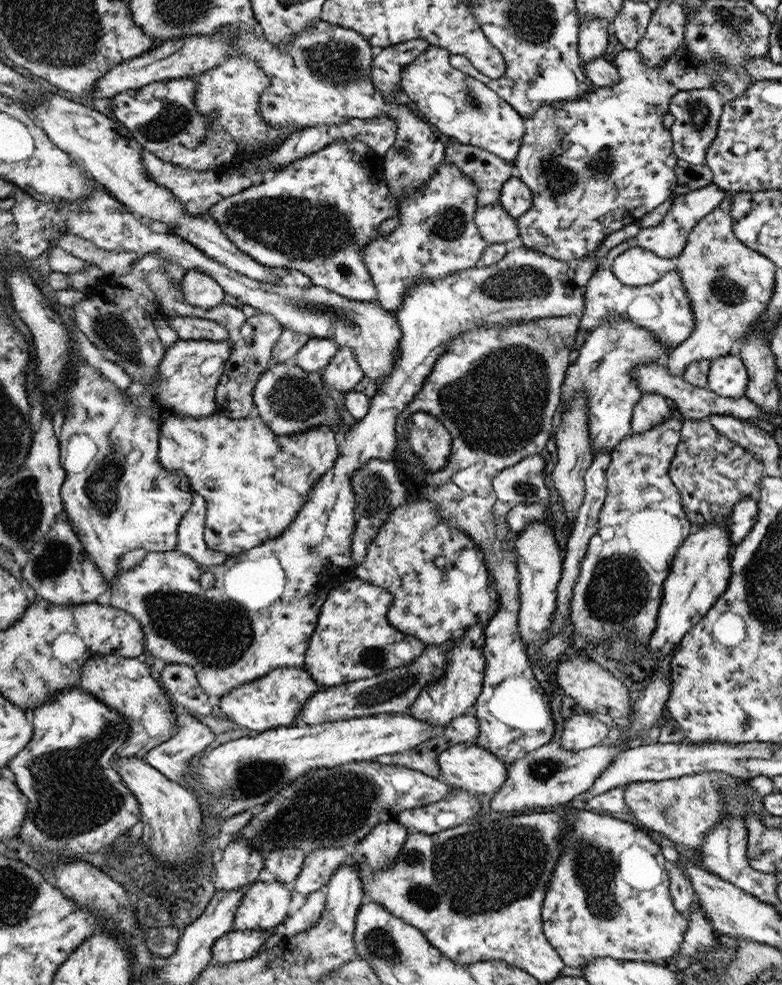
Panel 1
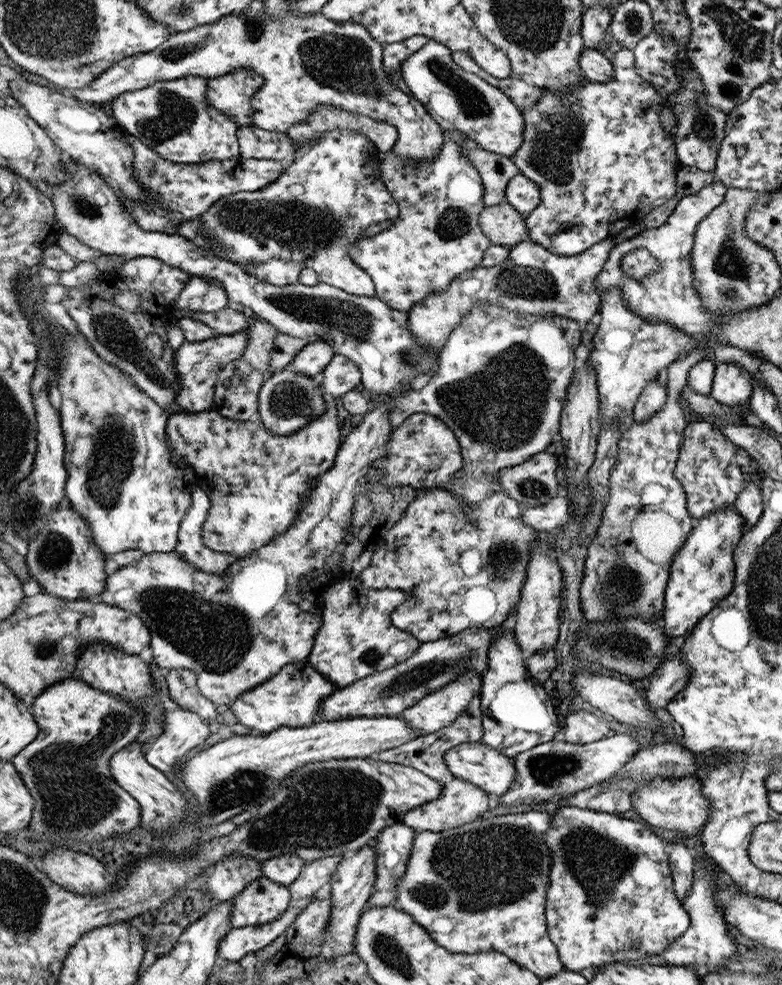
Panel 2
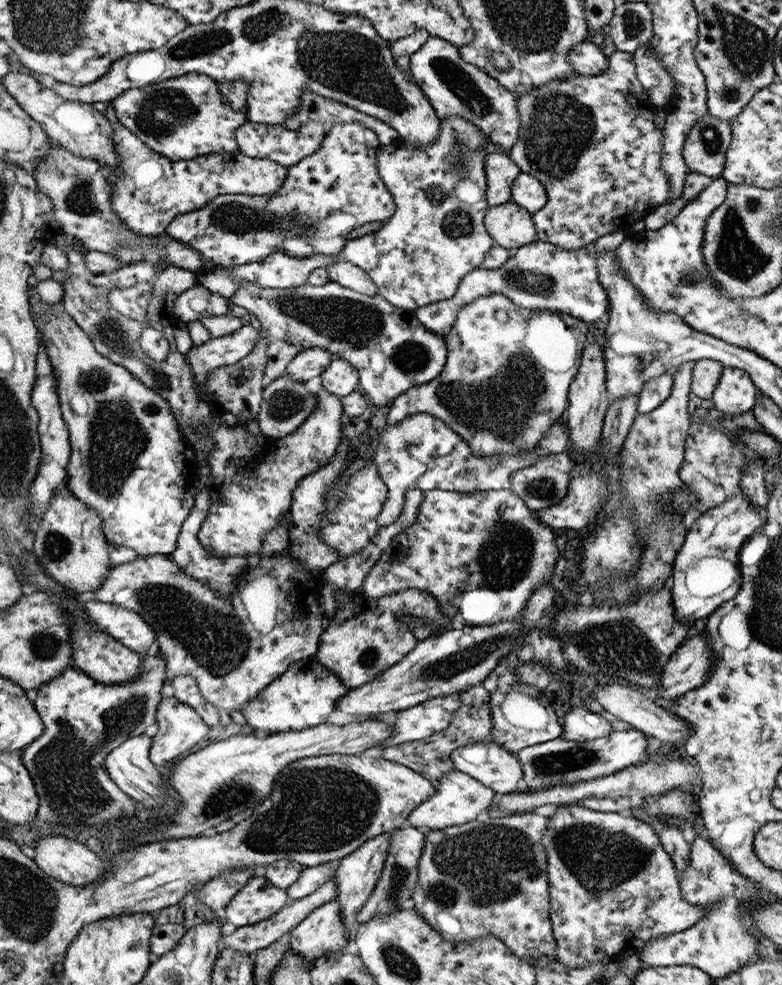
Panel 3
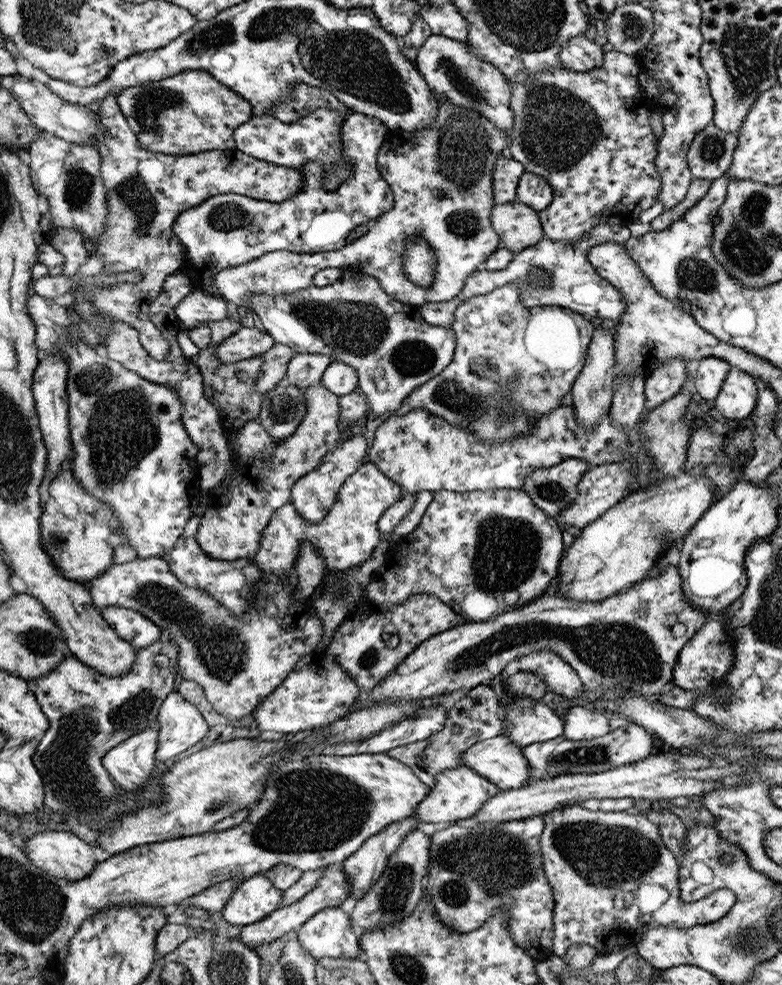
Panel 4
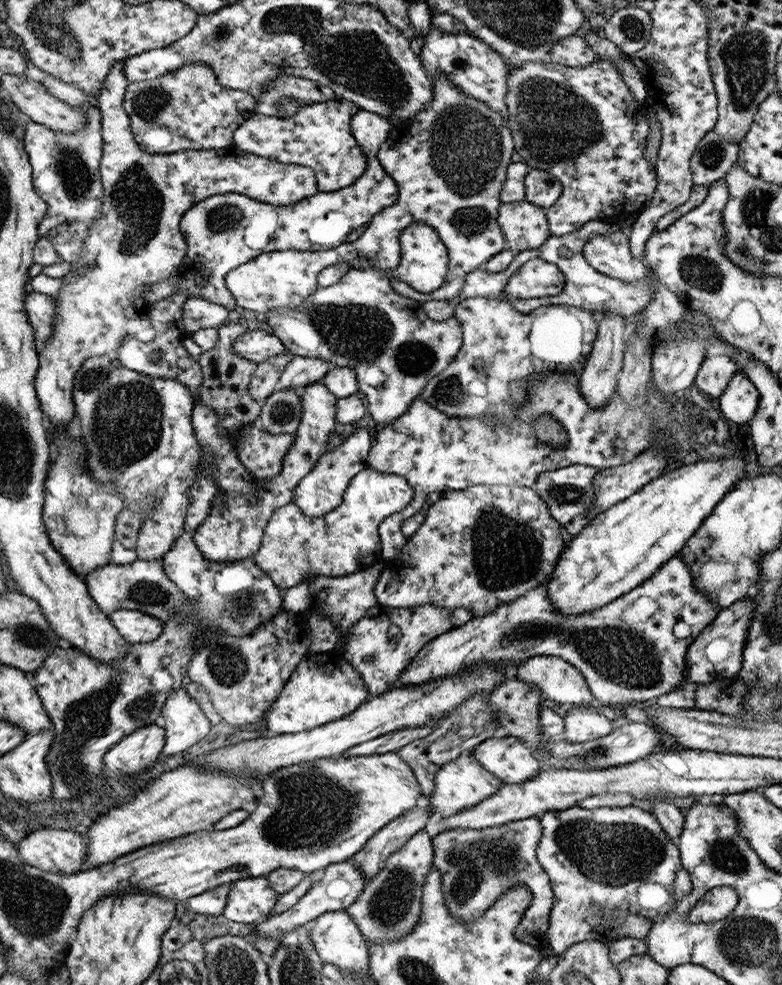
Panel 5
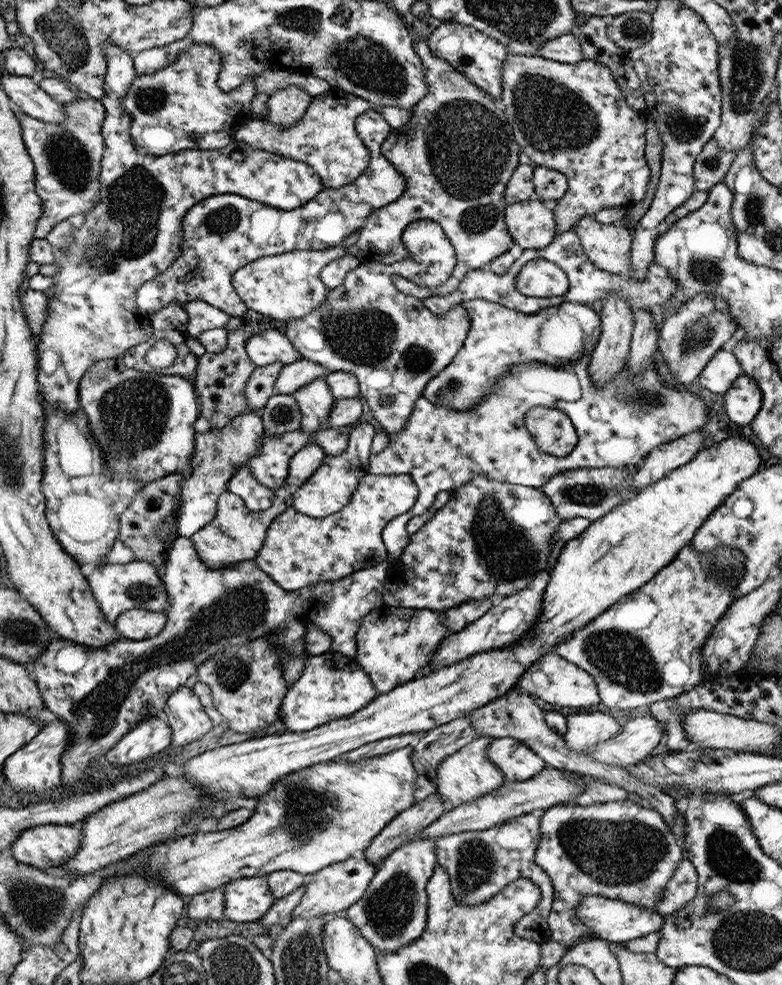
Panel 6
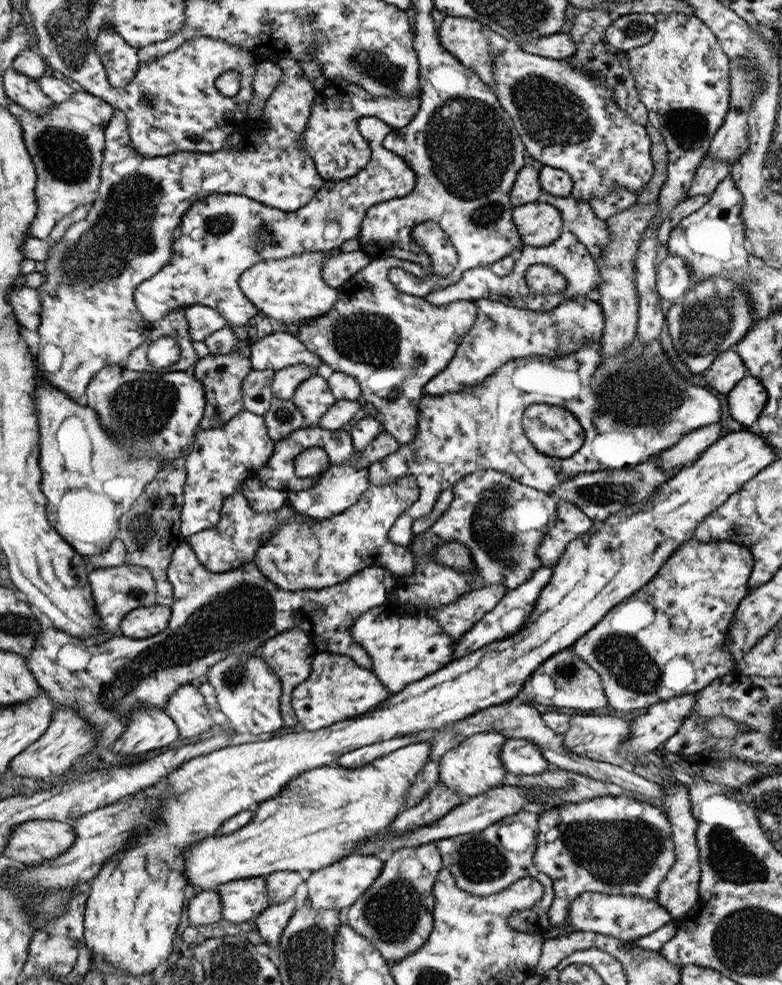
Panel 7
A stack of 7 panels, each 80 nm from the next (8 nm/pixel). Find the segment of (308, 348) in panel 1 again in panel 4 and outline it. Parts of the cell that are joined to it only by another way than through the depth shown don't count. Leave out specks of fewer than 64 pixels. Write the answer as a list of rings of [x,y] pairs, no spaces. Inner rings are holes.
[[[295,353],[288,363],[285,377],[278,385],[310,387],[320,383],[332,359],[320,353]]]

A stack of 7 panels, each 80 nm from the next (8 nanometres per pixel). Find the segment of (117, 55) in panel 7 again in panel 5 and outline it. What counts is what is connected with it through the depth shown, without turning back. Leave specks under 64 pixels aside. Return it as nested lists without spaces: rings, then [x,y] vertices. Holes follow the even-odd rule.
[[[119,60],[107,74],[102,92],[94,99],[102,111],[104,154],[100,175],[103,176],[104,184],[103,207],[100,218],[89,226],[78,265],[72,266],[70,272],[63,277],[64,284],[59,295],[55,297],[58,301],[55,302],[53,335],[44,342],[40,351],[37,393],[39,401],[42,402],[42,409],[48,415],[48,434],[51,436],[55,436],[55,432],[61,428],[73,427],[76,418],[74,380],[88,358],[113,356],[123,344],[123,338],[128,335],[134,335],[140,342],[152,342],[157,336],[148,314],[150,306],[147,306],[143,296],[149,286],[172,277],[188,254],[186,236],[183,235],[180,225],[184,214],[192,209],[192,206],[199,205],[206,198],[225,193],[242,194],[274,206],[294,206],[304,198],[310,198],[320,192],[318,176],[312,167],[240,152],[234,145],[218,150],[183,150],[172,154],[151,155],[136,142],[131,130],[130,116],[123,107],[128,85],[126,60]]]

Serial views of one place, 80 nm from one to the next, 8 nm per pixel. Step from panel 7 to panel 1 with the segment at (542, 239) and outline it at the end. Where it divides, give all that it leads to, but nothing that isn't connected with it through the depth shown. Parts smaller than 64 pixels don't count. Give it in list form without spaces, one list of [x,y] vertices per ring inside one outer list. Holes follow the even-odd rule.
[[[494,202],[489,206],[479,207],[475,222],[480,233],[489,245],[504,244],[519,238],[519,222],[512,218],[507,208]]]

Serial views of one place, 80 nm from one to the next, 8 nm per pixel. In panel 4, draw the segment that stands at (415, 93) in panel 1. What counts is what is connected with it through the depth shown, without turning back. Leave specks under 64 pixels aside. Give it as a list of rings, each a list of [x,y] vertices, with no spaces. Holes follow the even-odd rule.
[[[431,34],[418,49],[415,67],[426,79],[438,102],[447,98],[456,106],[485,116],[500,130],[510,135],[515,122],[515,111],[511,106],[511,85],[497,66],[471,52],[467,40],[460,42],[444,35]]]

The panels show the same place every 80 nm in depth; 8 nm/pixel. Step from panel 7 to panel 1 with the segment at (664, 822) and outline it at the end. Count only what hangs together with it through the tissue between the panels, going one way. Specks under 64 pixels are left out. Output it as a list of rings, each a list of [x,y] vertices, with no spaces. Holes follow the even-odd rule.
[[[577,805],[566,815],[566,818],[569,820],[571,830],[567,830],[565,834],[558,834],[561,836],[559,838],[561,857],[548,883],[541,910],[541,920],[543,921],[541,932],[544,932],[544,937],[546,937],[548,943],[554,947],[554,950],[560,955],[564,964],[572,968],[582,968],[597,958],[613,958],[617,961],[640,961],[648,963],[659,961],[660,958],[669,960],[672,954],[676,954],[676,952],[678,953],[682,949],[684,934],[687,933],[690,922],[674,905],[670,891],[670,869],[666,868],[666,860],[661,853],[660,845],[650,838],[650,833],[647,830],[640,828],[638,825],[636,826],[632,823],[611,817],[608,814],[598,813],[587,808],[578,808]]]

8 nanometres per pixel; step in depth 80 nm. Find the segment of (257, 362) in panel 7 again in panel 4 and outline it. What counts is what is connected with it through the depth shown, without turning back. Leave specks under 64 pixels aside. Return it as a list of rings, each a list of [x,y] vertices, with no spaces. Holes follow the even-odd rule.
[[[242,327],[232,336],[217,344],[215,356],[224,364],[238,362],[250,357],[263,355],[275,345],[275,340],[267,331]]]

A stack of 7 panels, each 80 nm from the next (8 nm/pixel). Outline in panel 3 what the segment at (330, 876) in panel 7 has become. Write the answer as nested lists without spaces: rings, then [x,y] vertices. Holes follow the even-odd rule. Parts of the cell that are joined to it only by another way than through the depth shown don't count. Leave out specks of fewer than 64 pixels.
[[[332,876],[316,892],[309,894],[306,898],[294,901],[293,903],[290,902],[279,913],[273,914],[270,918],[256,924],[228,929],[223,936],[224,946],[230,950],[239,950],[239,952],[246,953],[266,948],[283,937],[284,934],[290,933],[296,925],[300,924],[300,921],[304,921],[310,916],[312,910],[319,908],[320,905],[328,904],[331,900],[334,901],[338,896],[340,896],[338,881]]]

